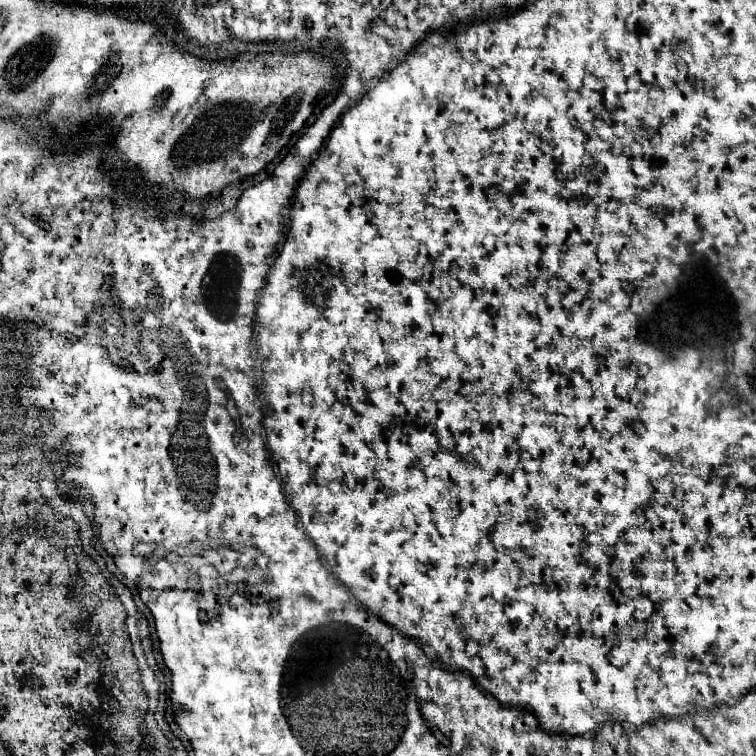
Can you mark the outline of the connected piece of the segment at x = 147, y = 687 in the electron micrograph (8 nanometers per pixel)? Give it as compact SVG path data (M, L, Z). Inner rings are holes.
M138 667L138 675L140 675L140 681L142 681L142 689L144 689L146 697L148 697L148 709L154 715L154 711L156 711L156 679L150 673L140 671L140 667Z

